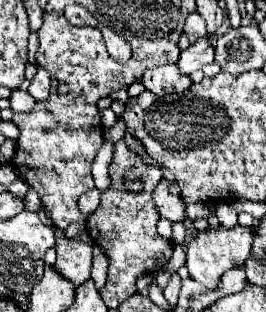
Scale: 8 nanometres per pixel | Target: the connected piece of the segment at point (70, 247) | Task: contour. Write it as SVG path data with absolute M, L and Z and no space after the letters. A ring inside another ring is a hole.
M56 229L56 271L70 279L74 285L82 285L90 279L90 267L94 249L88 243L80 243L76 239L68 239L64 231Z

